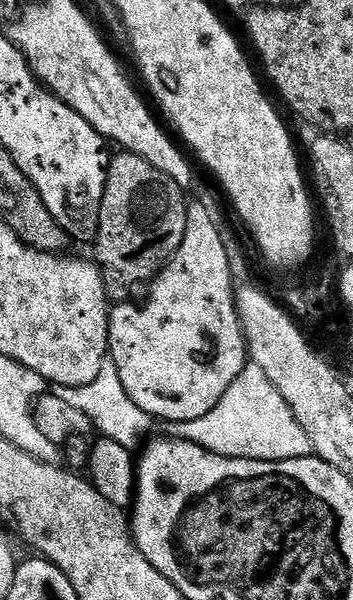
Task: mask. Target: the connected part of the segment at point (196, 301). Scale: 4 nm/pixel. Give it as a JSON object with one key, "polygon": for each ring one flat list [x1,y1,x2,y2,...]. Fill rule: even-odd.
{"polygon":[[193,201,189,203,187,209,187,233,183,233,183,241,179,245,179,249,169,260,169,264,157,274,157,278,152,280,148,286,149,299,143,305,133,305,131,301,123,301,112,306,109,312,109,358,112,360,116,369,119,371,120,380,123,387,127,390,127,395,135,401,135,405,143,409,150,415,150,418,160,421,163,419,167,423,186,423,198,417,203,417,209,413,211,409,223,398,229,386,237,379,242,378,241,371,247,364,247,344,245,342,245,333,241,330,241,319,237,316,237,301,235,298,235,280,232,277,231,269,228,265,227,252,223,247,222,238,219,237,219,231,215,229,215,224,210,220,207,208,202,201],[203,333,207,333,213,339,213,351,215,353,213,359,207,361,199,361,199,353,201,345,205,344,207,339],[157,383,185,383,185,387,179,387,179,391,155,391]]}

